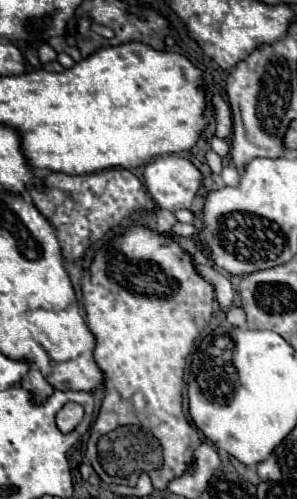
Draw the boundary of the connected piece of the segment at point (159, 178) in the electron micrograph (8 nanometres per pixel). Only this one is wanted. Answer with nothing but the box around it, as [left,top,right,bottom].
[144,155,202,211]

